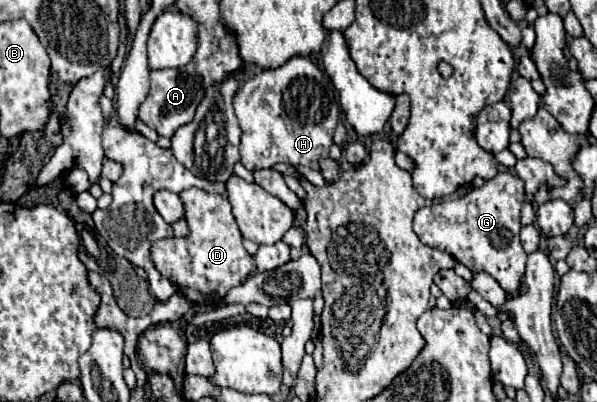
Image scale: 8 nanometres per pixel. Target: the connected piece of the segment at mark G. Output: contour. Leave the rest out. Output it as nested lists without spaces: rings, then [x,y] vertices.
[[[499,173],[483,187],[473,189],[459,199],[423,207],[415,215],[413,229],[427,247],[435,247],[453,255],[471,271],[489,273],[507,293],[517,293],[527,263],[527,253],[519,241],[519,209],[523,199],[525,189],[521,179],[513,173]]]

